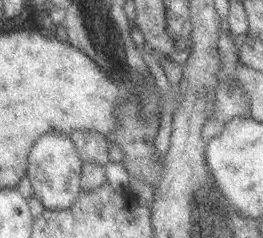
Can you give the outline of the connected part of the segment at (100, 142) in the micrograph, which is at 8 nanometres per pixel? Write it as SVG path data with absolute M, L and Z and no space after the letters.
M73 131L70 139L83 163L104 165L109 159L108 139L97 131Z

